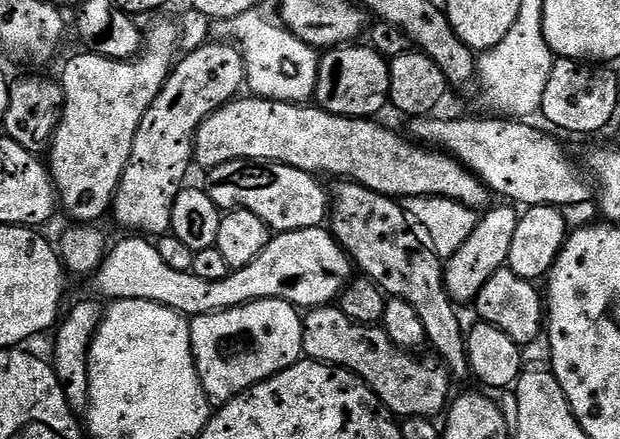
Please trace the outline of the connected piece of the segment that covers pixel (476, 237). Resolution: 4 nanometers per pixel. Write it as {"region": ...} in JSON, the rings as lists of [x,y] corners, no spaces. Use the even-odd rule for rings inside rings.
{"region":[[[514,206],[502,207],[506,208],[491,207],[483,211],[478,225],[472,230],[472,234],[468,234],[468,242],[464,242],[464,246],[460,246],[460,250],[456,250],[456,254],[445,261],[446,292],[459,305],[466,304],[469,300],[470,303],[477,301],[480,290],[484,290],[484,282],[488,282],[488,278],[492,278],[496,270],[506,267],[508,249],[512,247],[512,234],[516,234],[520,212]]]}

